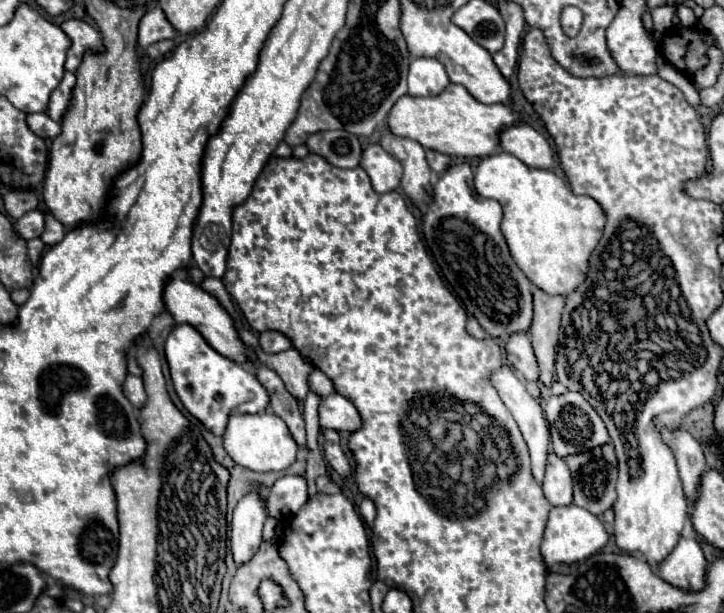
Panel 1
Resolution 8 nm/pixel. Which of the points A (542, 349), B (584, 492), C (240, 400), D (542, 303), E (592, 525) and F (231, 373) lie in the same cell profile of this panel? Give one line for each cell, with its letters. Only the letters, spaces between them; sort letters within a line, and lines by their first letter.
A D
B
C F
E

